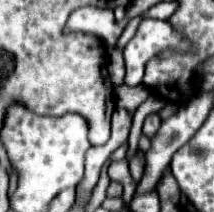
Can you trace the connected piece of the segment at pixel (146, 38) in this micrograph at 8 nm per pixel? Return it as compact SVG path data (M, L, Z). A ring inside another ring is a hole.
M159 19L141 21L135 37L123 49L125 65L127 65L125 85L131 85L131 87L139 85L145 65L153 57L161 55L163 51L193 53L193 49L195 49L193 43L183 33L173 29L167 21L159 21Z

